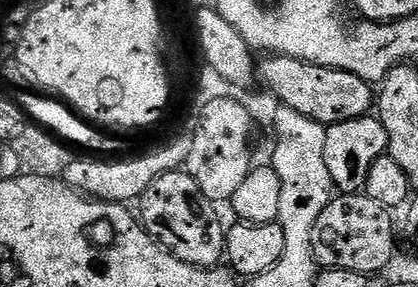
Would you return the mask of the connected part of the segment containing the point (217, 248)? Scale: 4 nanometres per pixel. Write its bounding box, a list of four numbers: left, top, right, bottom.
[140,169,226,267]

